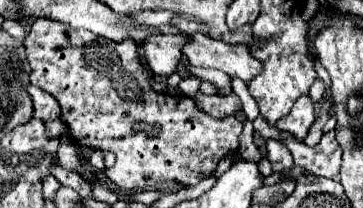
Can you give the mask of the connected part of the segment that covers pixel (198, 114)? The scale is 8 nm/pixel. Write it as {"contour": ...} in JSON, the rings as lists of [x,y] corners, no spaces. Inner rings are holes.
{"contour":[[[37,17],[31,23],[31,31],[27,33],[23,45],[27,49],[27,59],[31,65],[31,85],[41,87],[59,101],[61,121],[69,125],[71,137],[81,147],[105,149],[115,153],[117,161],[111,169],[105,169],[105,175],[125,191],[145,191],[157,181],[197,185],[201,179],[213,175],[223,155],[239,147],[239,135],[243,131],[243,125],[233,115],[215,119],[203,113],[191,97],[157,93],[149,83],[149,67],[143,63],[139,47],[131,39],[121,43],[105,41],[103,37],[91,35],[91,31],[75,31],[63,21],[55,21],[51,17]],[[137,121],[143,125],[159,125],[161,135],[157,139],[149,139],[143,129],[135,131]]]}

